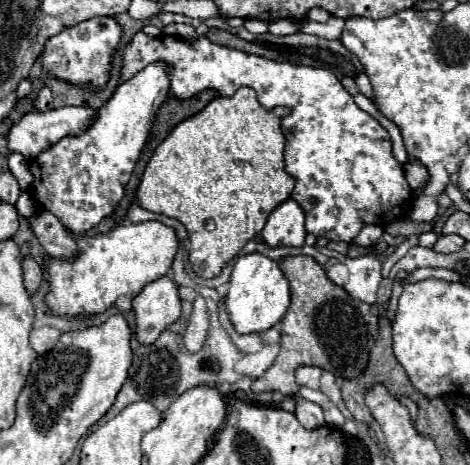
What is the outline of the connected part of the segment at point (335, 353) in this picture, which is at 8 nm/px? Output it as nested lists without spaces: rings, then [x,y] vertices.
[[[288,255],[284,259],[280,259],[280,269],[284,271],[288,283],[290,283],[290,293],[292,293],[292,303],[284,315],[284,319],[280,321],[280,353],[276,357],[276,361],[272,363],[270,369],[266,369],[266,373],[258,379],[254,379],[252,383],[252,391],[254,393],[264,393],[264,391],[280,391],[284,395],[294,395],[298,393],[298,383],[294,379],[294,371],[300,365],[316,365],[322,369],[332,369],[338,377],[344,379],[352,379],[356,375],[360,375],[366,367],[368,361],[368,347],[366,347],[366,323],[362,321],[362,315],[358,311],[356,301],[352,301],[352,297],[348,297],[348,293],[338,287],[336,283],[332,283],[324,269],[316,263],[314,257],[308,255]]]

